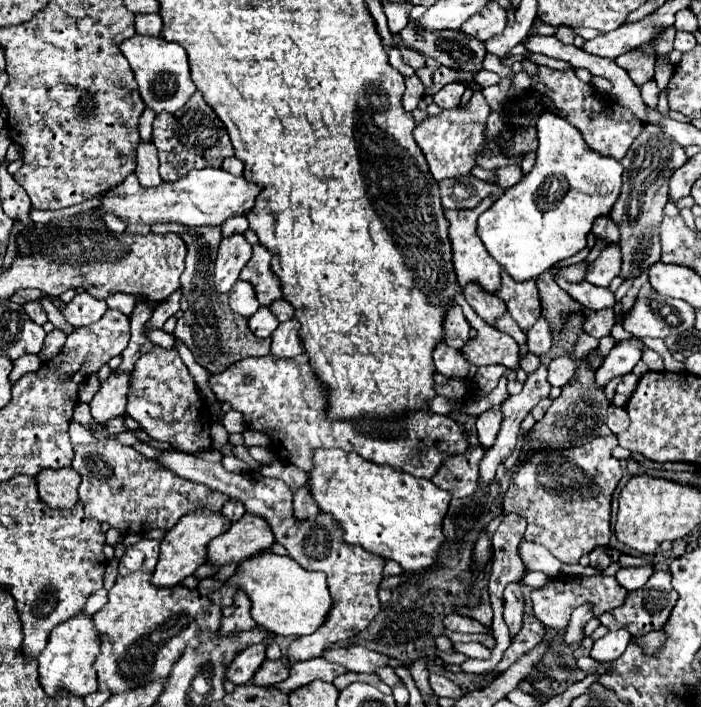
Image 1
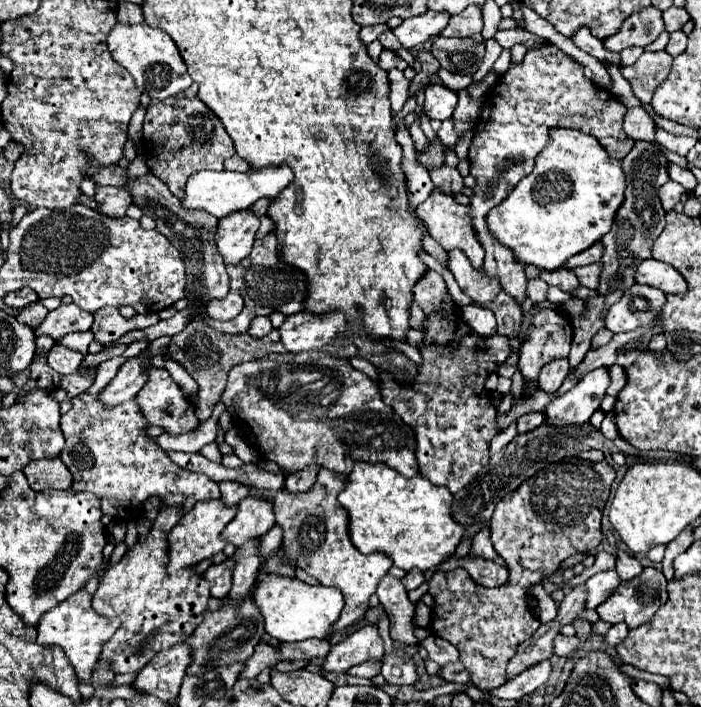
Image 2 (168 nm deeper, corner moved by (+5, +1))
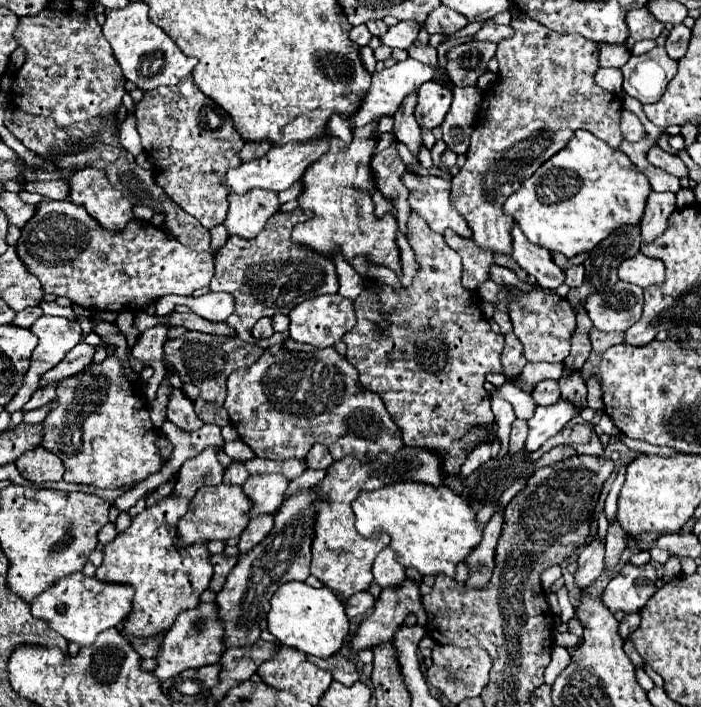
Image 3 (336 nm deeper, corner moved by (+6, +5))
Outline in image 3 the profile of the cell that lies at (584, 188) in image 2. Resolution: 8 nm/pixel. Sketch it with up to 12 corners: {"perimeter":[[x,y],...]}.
{"perimeter":[[588,131],[502,211],[550,253],[640,223],[650,183]]}

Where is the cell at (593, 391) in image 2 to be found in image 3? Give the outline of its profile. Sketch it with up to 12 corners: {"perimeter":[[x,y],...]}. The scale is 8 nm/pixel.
{"perimeter":[[568,399],[538,405],[526,449],[554,437],[580,407]]}

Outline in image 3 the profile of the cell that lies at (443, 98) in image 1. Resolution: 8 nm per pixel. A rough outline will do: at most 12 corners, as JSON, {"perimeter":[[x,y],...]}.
{"perimeter":[[436,81],[418,89],[416,121],[438,127],[452,91]]}

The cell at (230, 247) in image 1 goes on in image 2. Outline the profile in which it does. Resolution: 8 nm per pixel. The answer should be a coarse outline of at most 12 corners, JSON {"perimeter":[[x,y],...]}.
{"perimeter":[[253,207],[219,219],[225,263],[251,253],[261,223]]}

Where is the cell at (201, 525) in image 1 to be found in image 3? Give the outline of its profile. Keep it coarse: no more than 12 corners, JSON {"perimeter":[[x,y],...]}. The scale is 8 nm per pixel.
{"perimeter":[[238,485],[202,487],[178,521],[188,547],[226,541],[248,525]]}

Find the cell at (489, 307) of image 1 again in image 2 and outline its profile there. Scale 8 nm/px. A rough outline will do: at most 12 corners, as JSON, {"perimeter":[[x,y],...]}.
{"perimeter":[[449,251],[449,271],[475,303],[489,303],[501,291],[471,267],[463,251]]}

